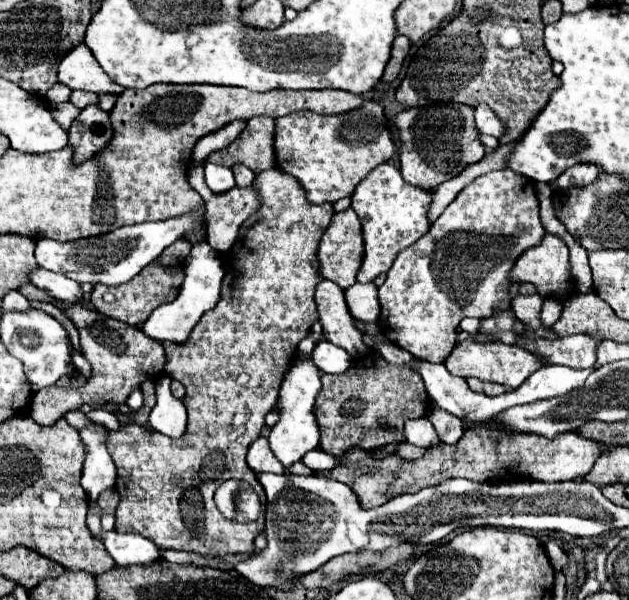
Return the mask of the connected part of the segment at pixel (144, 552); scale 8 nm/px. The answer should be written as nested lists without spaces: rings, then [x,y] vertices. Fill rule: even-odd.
[[[87,515],[87,527],[93,531],[97,539],[105,543],[105,549],[115,559],[117,565],[147,565],[159,559],[159,549],[153,541],[145,539],[137,533],[117,533],[117,531],[103,531],[99,523],[99,515]]]

